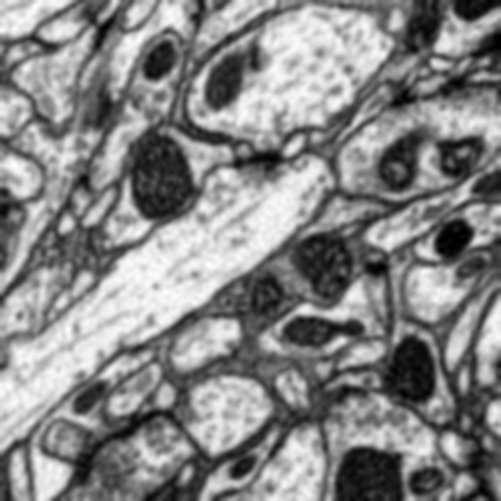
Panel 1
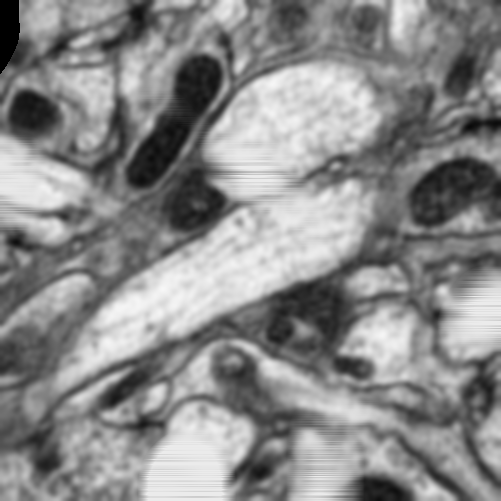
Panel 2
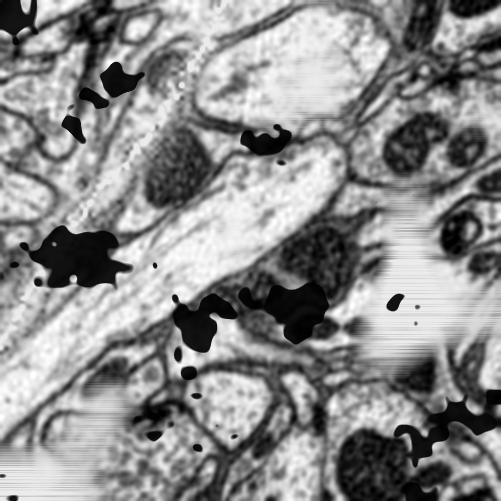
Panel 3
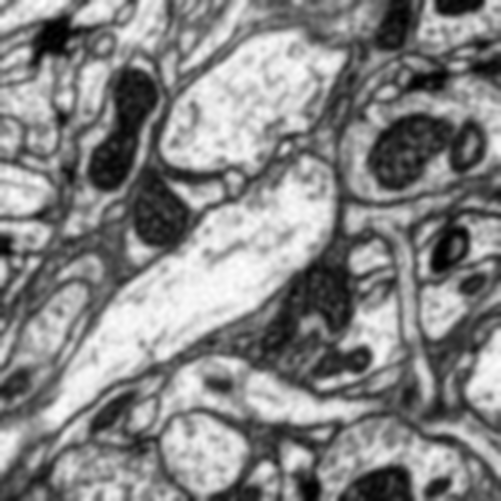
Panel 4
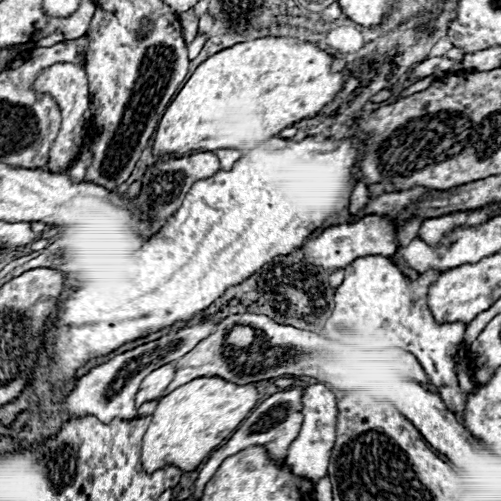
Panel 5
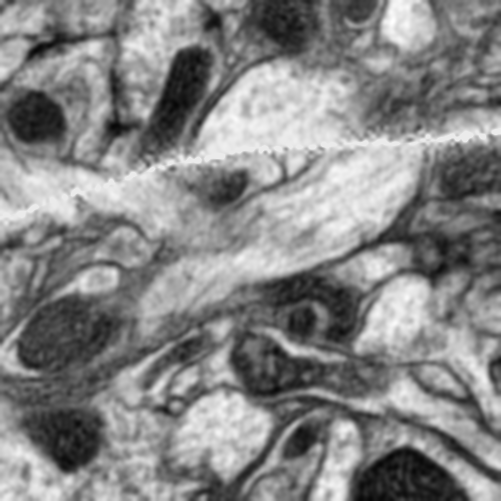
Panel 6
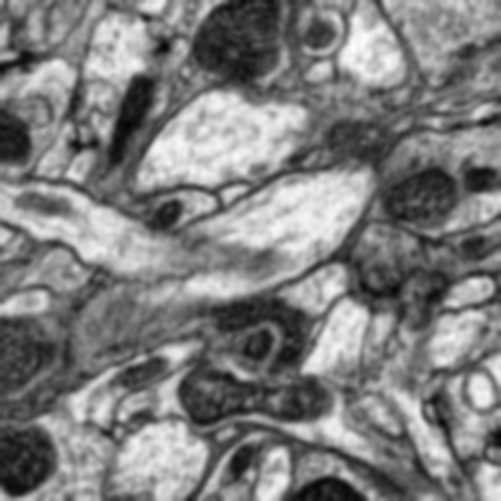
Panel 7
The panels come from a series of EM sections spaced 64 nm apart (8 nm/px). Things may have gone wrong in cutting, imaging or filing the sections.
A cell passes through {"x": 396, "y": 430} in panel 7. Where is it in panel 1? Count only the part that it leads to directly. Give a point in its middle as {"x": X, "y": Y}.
{"x": 371, "y": 352}

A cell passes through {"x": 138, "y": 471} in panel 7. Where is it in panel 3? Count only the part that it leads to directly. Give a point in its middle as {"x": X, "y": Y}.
{"x": 228, "y": 404}

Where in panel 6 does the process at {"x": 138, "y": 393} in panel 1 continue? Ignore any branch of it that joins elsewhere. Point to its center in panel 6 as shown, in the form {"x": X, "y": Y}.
{"x": 187, "y": 386}

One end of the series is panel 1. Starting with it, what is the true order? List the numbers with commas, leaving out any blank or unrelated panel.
1, 3, 4, 2, 5, 6, 7

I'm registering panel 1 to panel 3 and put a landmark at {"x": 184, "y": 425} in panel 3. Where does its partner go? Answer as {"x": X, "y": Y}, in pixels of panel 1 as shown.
{"x": 165, "y": 432}

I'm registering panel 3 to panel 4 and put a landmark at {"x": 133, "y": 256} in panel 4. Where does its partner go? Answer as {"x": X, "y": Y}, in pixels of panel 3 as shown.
{"x": 140, "y": 219}

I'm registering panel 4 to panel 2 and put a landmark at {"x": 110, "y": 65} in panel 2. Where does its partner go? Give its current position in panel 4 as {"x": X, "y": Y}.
{"x": 41, "y": 79}

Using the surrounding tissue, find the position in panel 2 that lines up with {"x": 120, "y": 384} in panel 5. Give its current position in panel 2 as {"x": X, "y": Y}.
{"x": 127, "y": 390}

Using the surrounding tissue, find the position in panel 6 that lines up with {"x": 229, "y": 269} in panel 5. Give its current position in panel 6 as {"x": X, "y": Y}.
{"x": 254, "y": 275}

